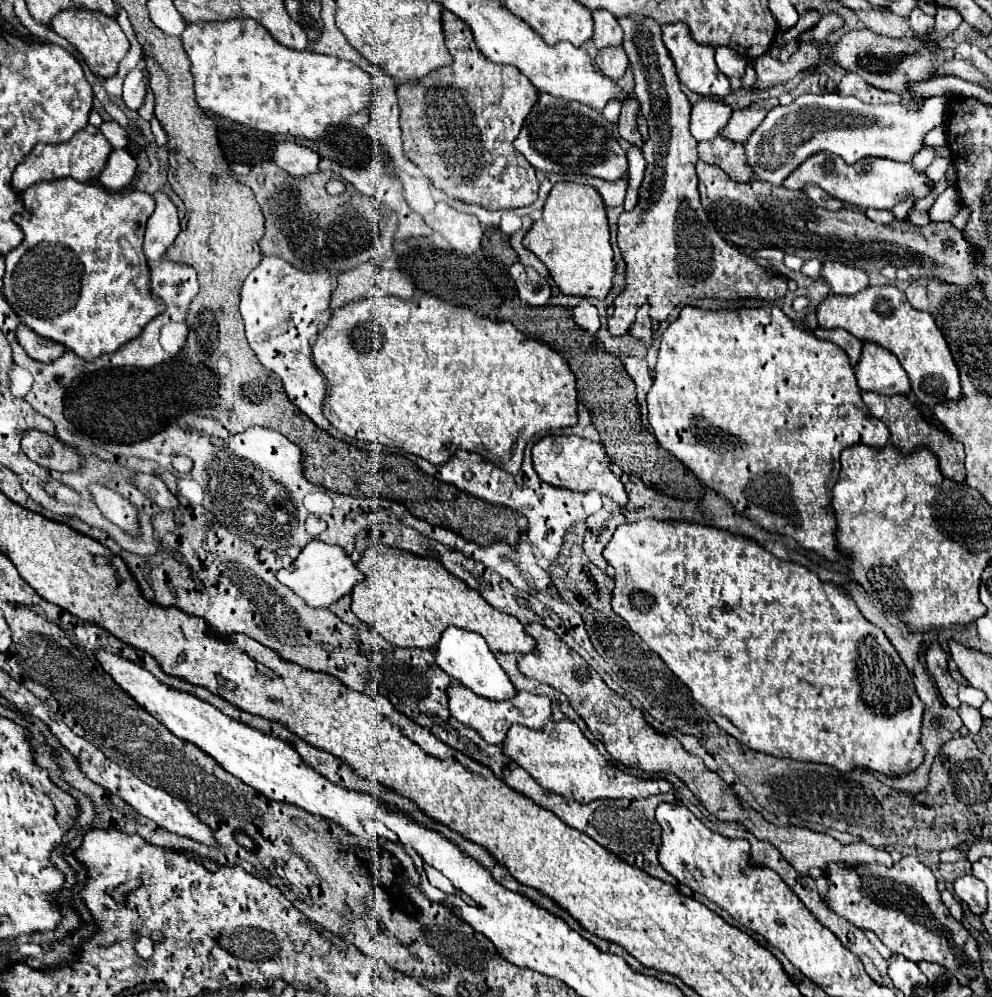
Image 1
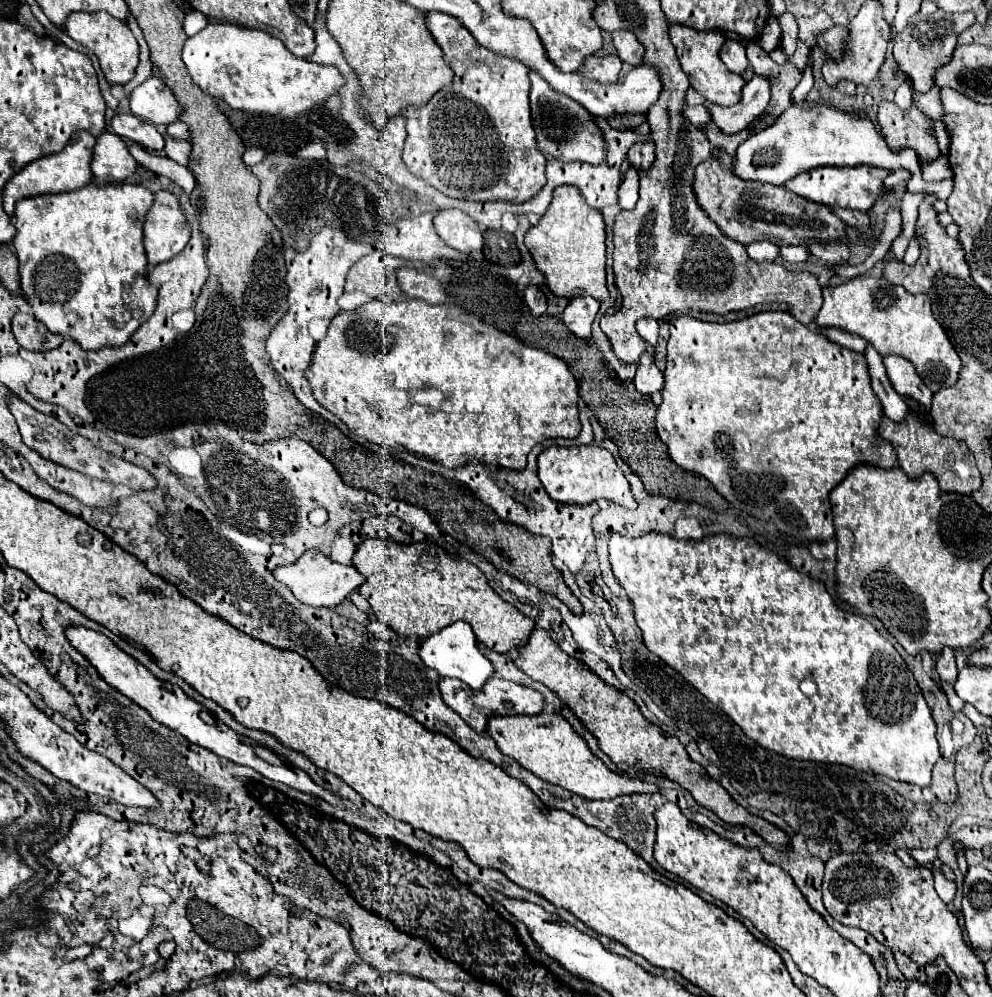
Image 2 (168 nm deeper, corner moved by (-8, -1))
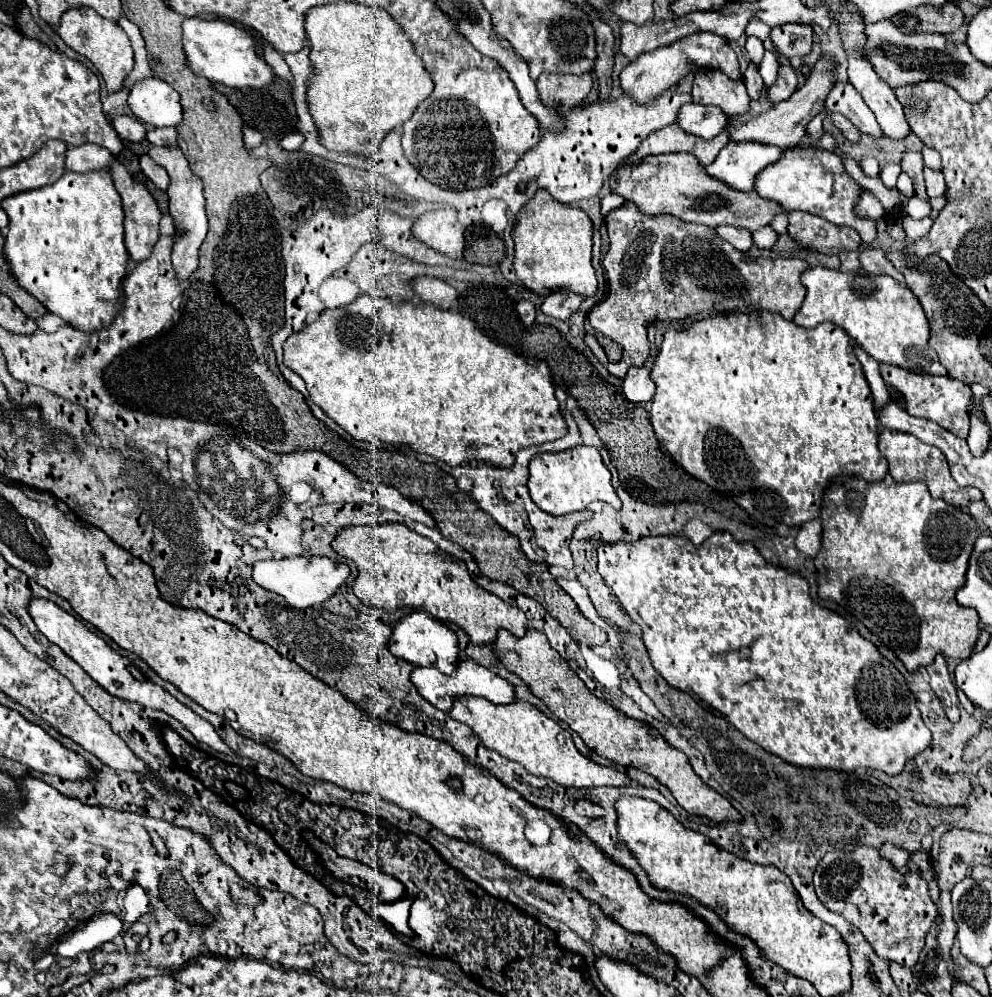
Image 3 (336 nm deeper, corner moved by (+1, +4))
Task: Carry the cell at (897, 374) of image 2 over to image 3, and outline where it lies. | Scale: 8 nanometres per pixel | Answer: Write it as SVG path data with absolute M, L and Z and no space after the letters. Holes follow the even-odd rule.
M881 364L879 368L881 368L883 380L903 394L905 410L909 414L919 416L919 418L927 418L931 422L937 422L945 430L951 430L953 434L957 434L961 438L967 438L967 434L969 434L969 412L967 412L967 406L969 406L971 396L973 396L969 386L965 386L963 382L945 378L945 376L915 374L915 372L909 372L905 368L899 368L899 366L893 366L893 364Z

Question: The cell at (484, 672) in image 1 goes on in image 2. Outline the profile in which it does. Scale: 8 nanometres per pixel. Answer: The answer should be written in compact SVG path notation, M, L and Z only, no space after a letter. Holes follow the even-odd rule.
M456 621L438 633L428 635L418 647L418 657L426 663L426 667L438 671L442 677L456 677L474 691L478 691L494 675L492 663L478 651L476 635L466 621Z

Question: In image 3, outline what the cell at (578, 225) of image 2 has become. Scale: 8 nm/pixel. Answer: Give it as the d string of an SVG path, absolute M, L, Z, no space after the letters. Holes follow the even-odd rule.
M537 190L531 202L523 206L513 228L517 278L539 296L547 296L559 288L593 296L597 292L597 278L591 264L591 236L593 222L581 208L561 204L547 190Z

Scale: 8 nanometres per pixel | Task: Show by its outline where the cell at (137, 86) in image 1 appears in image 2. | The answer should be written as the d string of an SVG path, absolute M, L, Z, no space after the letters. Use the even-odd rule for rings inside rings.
M150 77L132 91L130 109L136 117L154 125L170 125L180 121L180 103L166 83L158 77Z

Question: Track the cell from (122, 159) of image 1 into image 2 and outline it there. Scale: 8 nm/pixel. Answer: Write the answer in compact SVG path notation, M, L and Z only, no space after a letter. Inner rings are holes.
M106 131L96 139L90 169L98 181L122 183L136 171L136 159L118 135Z

